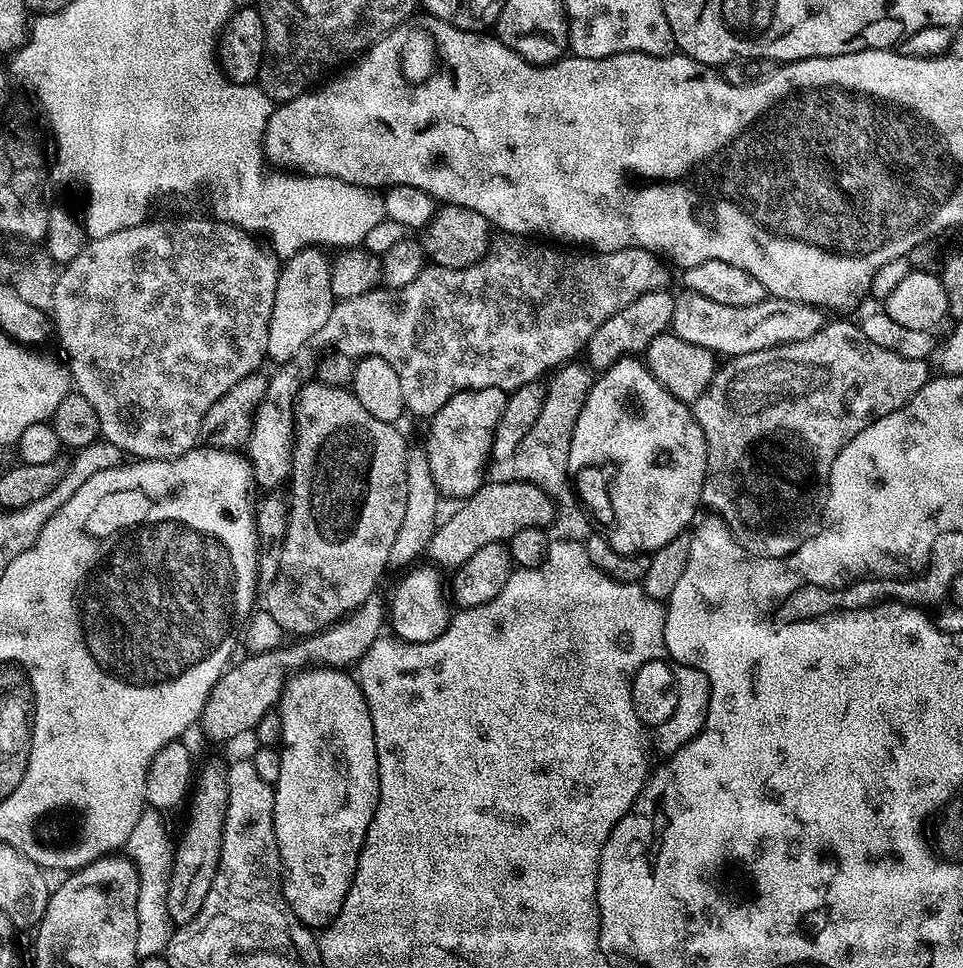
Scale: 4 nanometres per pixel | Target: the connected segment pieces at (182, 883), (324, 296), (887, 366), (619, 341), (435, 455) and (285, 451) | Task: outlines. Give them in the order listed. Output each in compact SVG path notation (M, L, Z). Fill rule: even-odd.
M212 760L199 765L190 785L190 795L186 800L188 817L180 840L175 841L172 853L172 871L168 873L166 890L166 910L170 910L173 925L189 924L202 908L203 902L214 882L222 854L223 828L226 826L228 804L228 770L225 761Z
M316 246L304 248L283 261L278 286L274 290L274 310L270 314L270 333L273 337L293 332L296 336L312 338L318 330L322 330L322 326L326 326L326 318L330 318L334 303L330 290L332 270L329 257L320 252L323 251Z
M825 323L813 337L723 361L710 386L691 405L706 438L708 469L700 495L703 507L723 520L733 538L752 556L788 556L799 552L824 523L830 470L846 442L870 422L906 406L930 378L928 360L902 358L882 350L862 334L859 323Z
M668 290L647 292L642 294L642 298L630 302L630 306L618 310L618 314L606 318L606 322L602 322L602 326L598 326L598 330L594 330L594 334L588 340L587 363L593 369L603 370L614 366L619 360L639 357L648 349L653 338L665 335L669 331L675 300L675 295L672 292L668 293Z
M473 388L450 398L450 402L431 417L426 455L430 474L441 497L453 496L460 502L473 496L485 483L484 467L490 464L494 434L507 401L508 393L497 388Z
M284 364L276 373L268 376L268 389L266 398L258 406L258 410L252 419L252 430L248 433L246 455L252 466L252 477L256 479L257 485L264 490L276 490L280 484L292 475L292 448L296 445L296 395L306 383L304 368L300 364Z

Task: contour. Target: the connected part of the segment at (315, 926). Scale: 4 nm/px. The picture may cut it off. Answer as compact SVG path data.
M304 666L299 670L293 671L291 675L284 681L284 688L280 691L280 702L278 705L278 711L281 716L281 741L283 747L280 748L280 757L282 758L282 774L278 774L278 782L274 785L274 834L276 835L276 841L278 842L278 850L280 851L280 862L283 868L282 872L282 887L284 890L284 900L290 906L290 910L297 916L301 922L303 922L308 928L313 930L324 930L330 922L334 922L334 918L338 918L338 910L342 910L342 902L346 898L346 894L350 890L352 885L352 879L356 873L356 867L358 866L358 858L360 857L360 851L364 846L364 839L366 838L366 830L370 826L370 822L374 818L376 813L376 807L378 806L378 798L380 793L378 791L378 781L376 775L378 774L378 762L376 761L376 747L374 746L374 722L370 722L370 710L366 706L366 698L364 692L360 689L357 677L355 675L347 676L347 671L338 668L326 668L323 666Z

